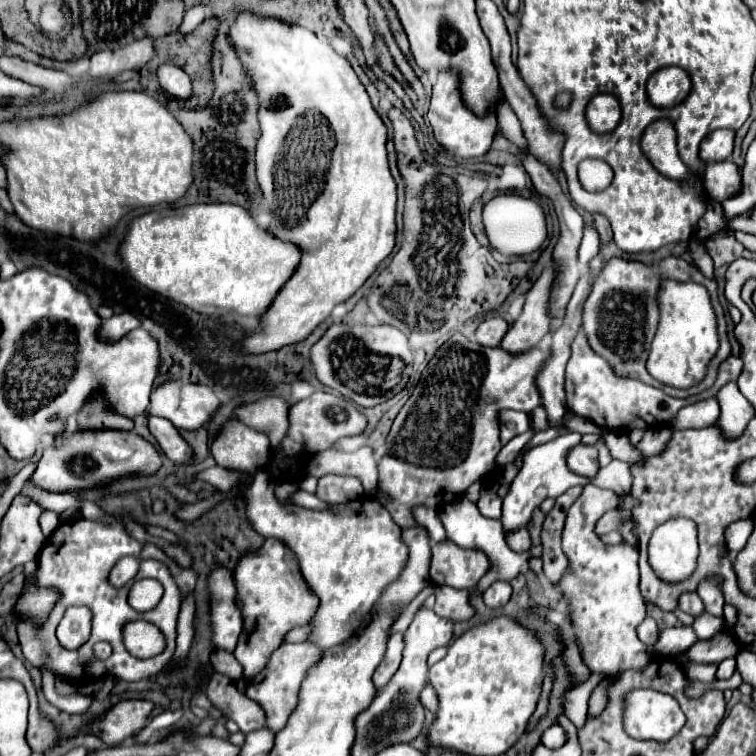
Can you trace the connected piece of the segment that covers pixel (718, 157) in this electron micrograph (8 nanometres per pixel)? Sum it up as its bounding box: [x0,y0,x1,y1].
[700,129,734,163]

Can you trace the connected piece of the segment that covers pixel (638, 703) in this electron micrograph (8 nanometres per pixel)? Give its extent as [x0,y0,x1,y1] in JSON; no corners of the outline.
[624,689,686,741]

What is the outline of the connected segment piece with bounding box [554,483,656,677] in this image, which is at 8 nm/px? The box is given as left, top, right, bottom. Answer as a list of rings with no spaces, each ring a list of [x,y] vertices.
[[[592,483],[584,487],[578,501],[568,509],[566,527],[564,527],[564,533],[562,533],[562,549],[564,549],[566,557],[570,559],[570,569],[562,577],[560,585],[554,587],[558,593],[568,597],[570,603],[572,603],[572,631],[578,637],[586,667],[592,673],[604,673],[606,677],[616,677],[616,675],[620,675],[620,673],[624,673],[628,669],[644,669],[652,661],[652,657],[656,655],[654,647],[644,645],[636,637],[636,627],[646,617],[646,603],[644,603],[644,597],[642,597],[642,593],[638,589],[638,581],[640,581],[638,551],[632,549],[628,543],[606,545],[606,543],[600,541],[600,537],[594,531],[596,521],[606,511],[610,511],[610,509],[614,509],[618,505],[620,505],[620,497],[614,491],[600,489],[600,487],[592,485]]]

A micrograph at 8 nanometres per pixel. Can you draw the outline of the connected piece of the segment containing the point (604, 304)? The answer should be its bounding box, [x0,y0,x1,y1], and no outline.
[584,257,732,399]

